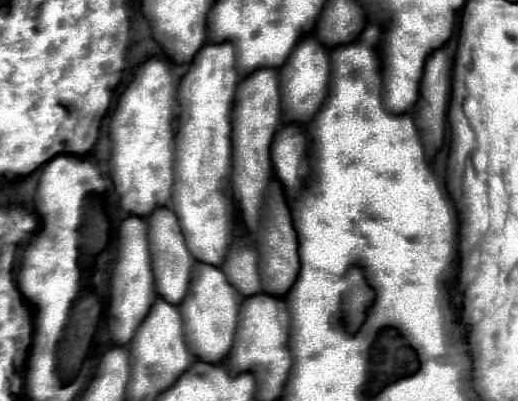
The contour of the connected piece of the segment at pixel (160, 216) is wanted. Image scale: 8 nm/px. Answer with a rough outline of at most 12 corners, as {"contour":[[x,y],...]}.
{"contour":[[161,207],[149,217],[155,293],[179,305],[193,257],[177,217]]}

